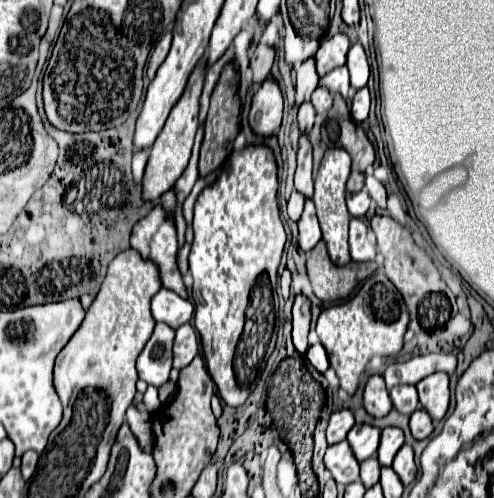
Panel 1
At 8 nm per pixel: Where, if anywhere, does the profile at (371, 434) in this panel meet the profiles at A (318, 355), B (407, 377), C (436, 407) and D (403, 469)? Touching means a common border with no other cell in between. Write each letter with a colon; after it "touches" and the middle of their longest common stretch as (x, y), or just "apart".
A: apart
B: apart
C: apart
D: apart

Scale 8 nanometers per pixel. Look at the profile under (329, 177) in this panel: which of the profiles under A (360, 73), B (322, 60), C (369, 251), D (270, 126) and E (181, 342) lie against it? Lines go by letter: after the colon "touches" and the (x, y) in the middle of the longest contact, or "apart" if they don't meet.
A: apart
B: apart
C: touches (348, 237)
D: apart
E: apart

